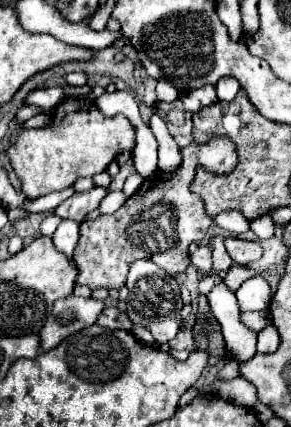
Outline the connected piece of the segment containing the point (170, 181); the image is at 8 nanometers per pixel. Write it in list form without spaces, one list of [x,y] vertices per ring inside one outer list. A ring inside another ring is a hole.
[[[228,138],[210,140],[206,144],[192,142],[182,148],[182,166],[174,170],[168,178],[154,176],[146,178],[142,186],[128,198],[128,202],[112,216],[98,216],[94,220],[84,220],[80,226],[80,242],[74,250],[74,262],[78,266],[78,284],[90,290],[106,286],[108,290],[118,290],[126,284],[126,272],[134,260],[146,258],[154,260],[160,268],[170,274],[186,272],[190,266],[188,246],[200,242],[206,236],[212,220],[202,208],[202,200],[190,192],[190,184],[196,176],[198,166],[206,160],[206,170],[214,174],[230,174],[238,164],[236,146]]]

